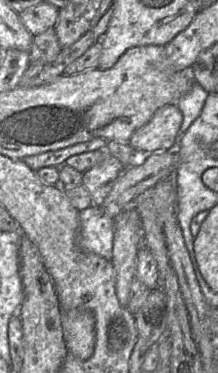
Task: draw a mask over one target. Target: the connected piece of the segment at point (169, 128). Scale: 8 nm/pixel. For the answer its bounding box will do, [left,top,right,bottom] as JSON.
[129,103,183,154]

